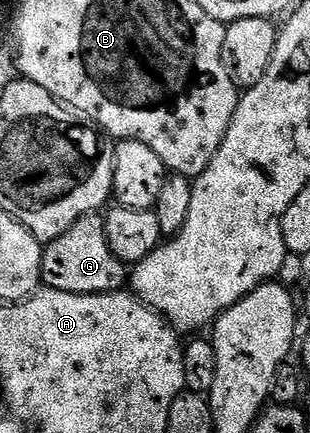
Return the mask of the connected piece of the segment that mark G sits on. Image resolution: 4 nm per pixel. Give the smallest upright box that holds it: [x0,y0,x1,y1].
[42,214,129,294]

